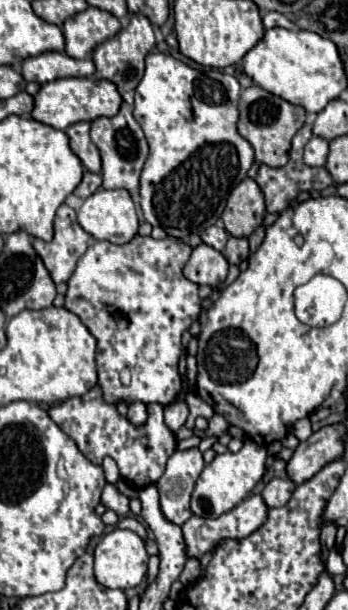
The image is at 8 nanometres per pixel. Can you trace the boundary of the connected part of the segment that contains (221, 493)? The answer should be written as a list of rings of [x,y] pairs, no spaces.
[[[245,440],[243,448],[239,452],[225,452],[215,456],[211,464],[205,466],[201,472],[195,490],[191,494],[191,512],[193,516],[199,518],[219,518],[221,514],[233,510],[251,490],[257,486],[257,482],[265,474],[265,458],[267,458],[267,448],[259,446],[251,440]]]

